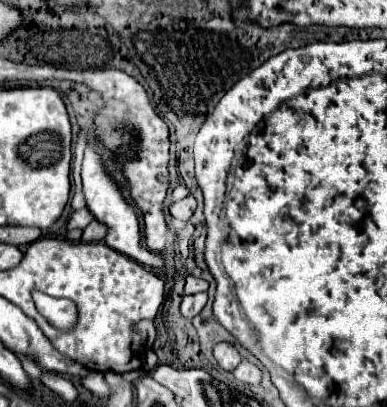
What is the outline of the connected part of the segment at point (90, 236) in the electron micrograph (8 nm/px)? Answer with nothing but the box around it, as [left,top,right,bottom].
[83,219,107,241]

